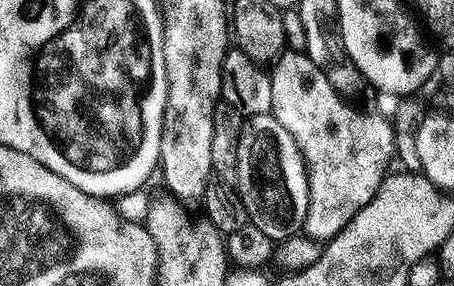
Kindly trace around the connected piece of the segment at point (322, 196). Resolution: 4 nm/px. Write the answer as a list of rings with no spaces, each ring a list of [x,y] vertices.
[[[287,49],[275,58],[269,72],[271,75],[271,86],[273,87],[273,103],[271,104],[270,114],[277,119],[277,123],[281,123],[281,127],[285,127],[285,131],[289,131],[289,135],[293,135],[293,139],[299,148],[299,154],[303,157],[303,163],[307,167],[307,193],[310,195],[310,205],[307,208],[306,236],[312,237],[317,242],[326,243],[332,237],[336,237],[349,223],[349,219],[353,219],[357,215],[357,211],[361,211],[361,207],[365,207],[377,195],[384,178],[389,172],[387,164],[393,161],[395,157],[395,127],[388,118],[386,121],[379,113],[366,113],[365,110],[358,109],[355,105],[350,105],[347,102],[350,100],[345,99],[344,94],[339,93],[332,87],[329,79],[325,79],[323,72],[307,58],[306,52]]]

